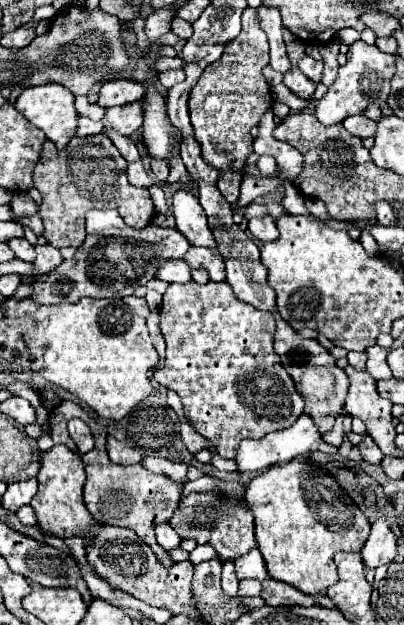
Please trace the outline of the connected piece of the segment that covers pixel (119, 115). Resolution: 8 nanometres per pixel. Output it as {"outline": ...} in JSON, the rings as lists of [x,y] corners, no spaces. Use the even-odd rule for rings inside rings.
{"outline":[[[141,102],[125,104],[121,108],[107,108],[103,120],[121,136],[131,136],[141,128]]]}

